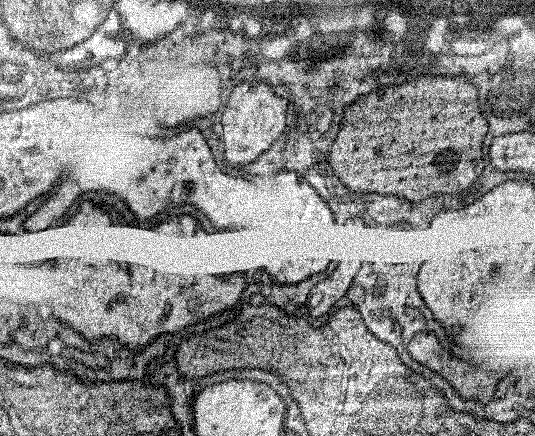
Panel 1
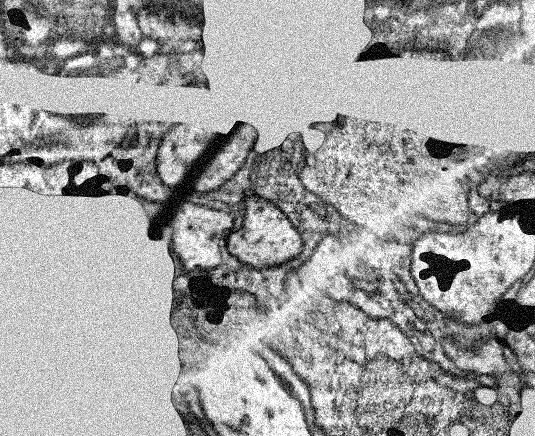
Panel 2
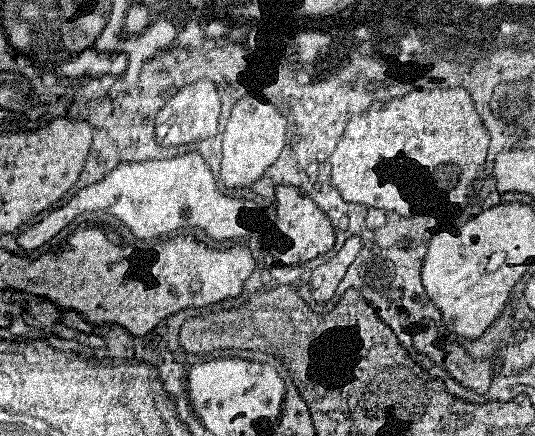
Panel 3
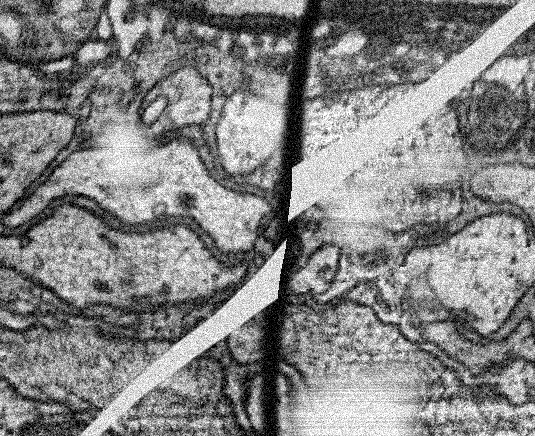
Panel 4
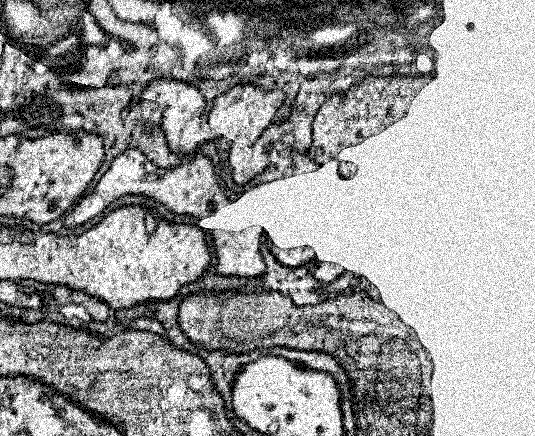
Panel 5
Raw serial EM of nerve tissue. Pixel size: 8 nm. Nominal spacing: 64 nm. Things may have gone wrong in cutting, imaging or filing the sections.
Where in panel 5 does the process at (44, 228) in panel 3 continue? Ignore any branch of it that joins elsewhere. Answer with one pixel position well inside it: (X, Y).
(192, 190)

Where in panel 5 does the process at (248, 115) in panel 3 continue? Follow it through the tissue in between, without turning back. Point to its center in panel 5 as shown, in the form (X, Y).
(238, 117)

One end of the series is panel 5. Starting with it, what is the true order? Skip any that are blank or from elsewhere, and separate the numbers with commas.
5, 2, 4, 1, 3

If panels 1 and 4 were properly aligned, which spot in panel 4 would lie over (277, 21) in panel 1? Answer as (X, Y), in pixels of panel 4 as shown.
(271, 32)

